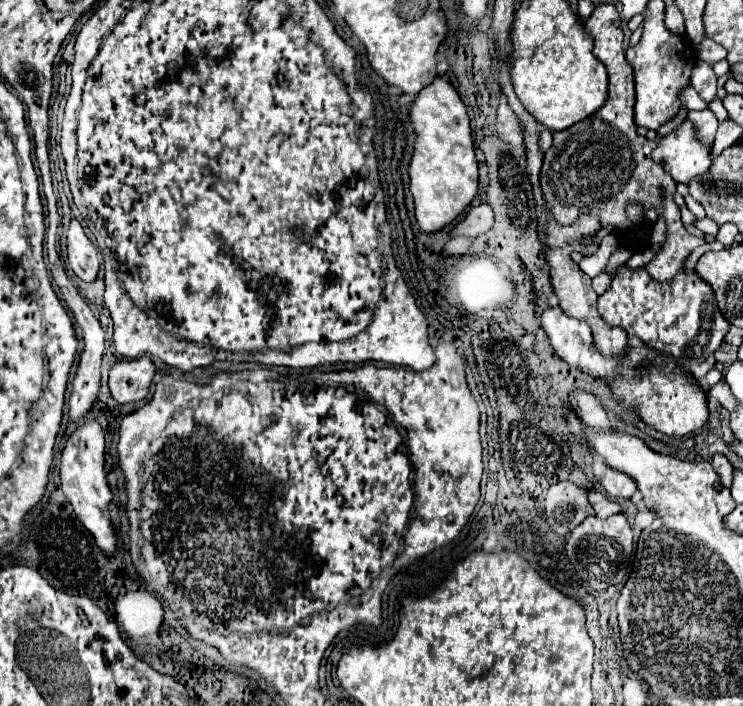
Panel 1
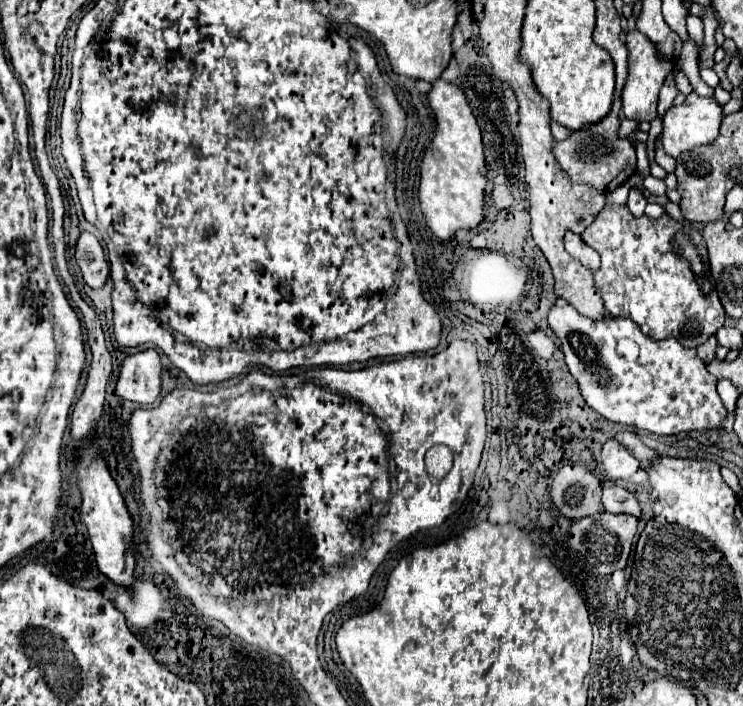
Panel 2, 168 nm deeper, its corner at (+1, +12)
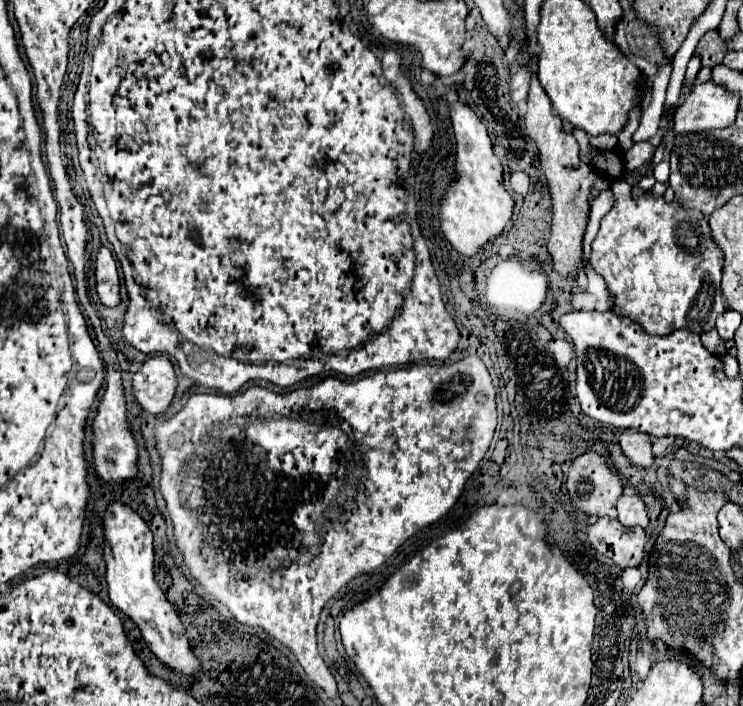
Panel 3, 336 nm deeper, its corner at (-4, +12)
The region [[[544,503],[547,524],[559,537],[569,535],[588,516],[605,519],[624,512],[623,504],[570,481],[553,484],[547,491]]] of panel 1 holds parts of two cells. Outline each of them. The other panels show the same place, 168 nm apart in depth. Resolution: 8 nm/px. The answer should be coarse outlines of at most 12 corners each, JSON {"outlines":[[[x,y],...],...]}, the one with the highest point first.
{"outlines":[[[553,484],[544,503],[547,524],[566,537],[595,515],[588,489]],[[588,489],[589,505],[598,518],[624,512],[601,492]]]}

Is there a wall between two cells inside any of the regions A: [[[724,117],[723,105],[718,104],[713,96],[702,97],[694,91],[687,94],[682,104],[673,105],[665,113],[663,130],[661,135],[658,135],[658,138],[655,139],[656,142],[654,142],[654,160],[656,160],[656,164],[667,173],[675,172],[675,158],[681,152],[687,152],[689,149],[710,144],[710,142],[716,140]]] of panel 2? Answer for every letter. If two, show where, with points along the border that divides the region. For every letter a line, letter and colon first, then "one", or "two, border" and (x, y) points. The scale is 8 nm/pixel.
A: two, border (661, 134), (663, 149), (674, 159)

